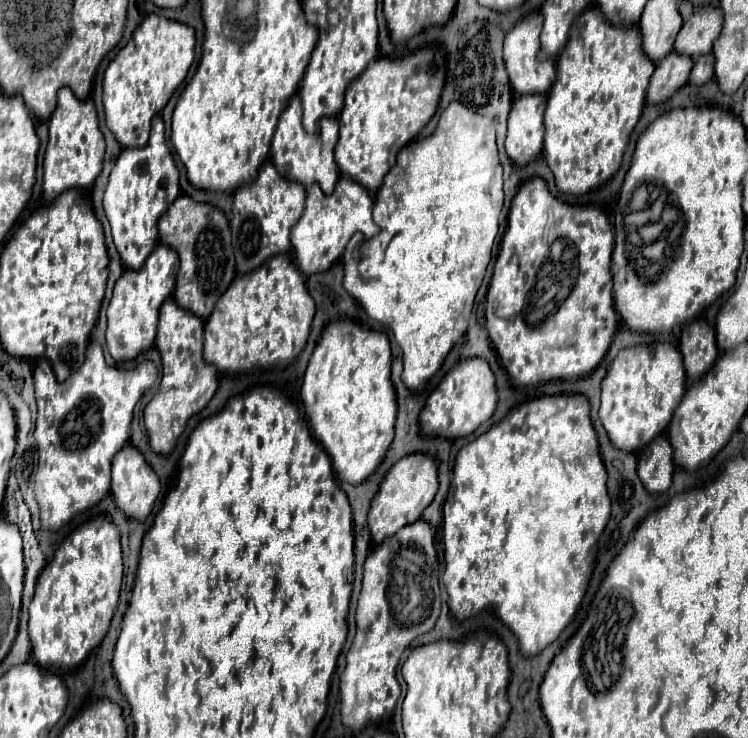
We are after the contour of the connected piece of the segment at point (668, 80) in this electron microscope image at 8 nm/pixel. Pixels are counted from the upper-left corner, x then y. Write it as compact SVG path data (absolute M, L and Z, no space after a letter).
M678 51L668 53L662 61L656 63L656 71L650 79L646 101L648 103L666 101L676 89L680 89L688 81L692 65L694 61L688 55L682 55Z

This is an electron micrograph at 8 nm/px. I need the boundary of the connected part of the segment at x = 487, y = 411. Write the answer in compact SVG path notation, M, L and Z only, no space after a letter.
M468 357L446 373L434 393L428 397L422 413L420 427L424 435L442 435L448 439L466 437L486 423L496 409L496 381L486 359Z

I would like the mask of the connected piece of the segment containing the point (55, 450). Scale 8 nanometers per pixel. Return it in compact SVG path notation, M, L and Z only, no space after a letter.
M96 341L88 343L84 365L62 383L56 381L46 359L36 361L38 419L34 439L38 445L38 469L34 493L44 529L60 529L76 513L96 505L110 491L112 457L128 443L134 405L154 385L156 377L154 361L142 361L132 369L106 365L102 347Z

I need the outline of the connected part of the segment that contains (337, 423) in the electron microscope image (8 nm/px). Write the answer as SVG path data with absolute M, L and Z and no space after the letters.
M348 319L328 323L316 343L316 349L304 373L300 397L312 433L316 441L320 441L326 453L330 455L332 469L338 481L346 481L352 485L362 483L382 463L386 449L392 443L394 421L396 421L396 393L390 381L390 365L392 365L392 353L388 335L372 333L370 329Z

